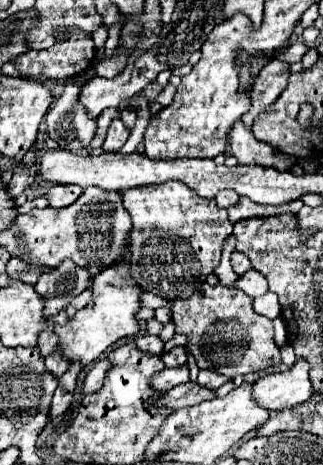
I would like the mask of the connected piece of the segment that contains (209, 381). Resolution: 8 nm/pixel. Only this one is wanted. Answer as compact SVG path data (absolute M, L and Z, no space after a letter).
M200 370L200 374L198 374L198 384L204 386L204 388L210 388L210 390L216 390L216 388L220 388L226 382L230 382L230 378L228 376L220 376L216 372Z

